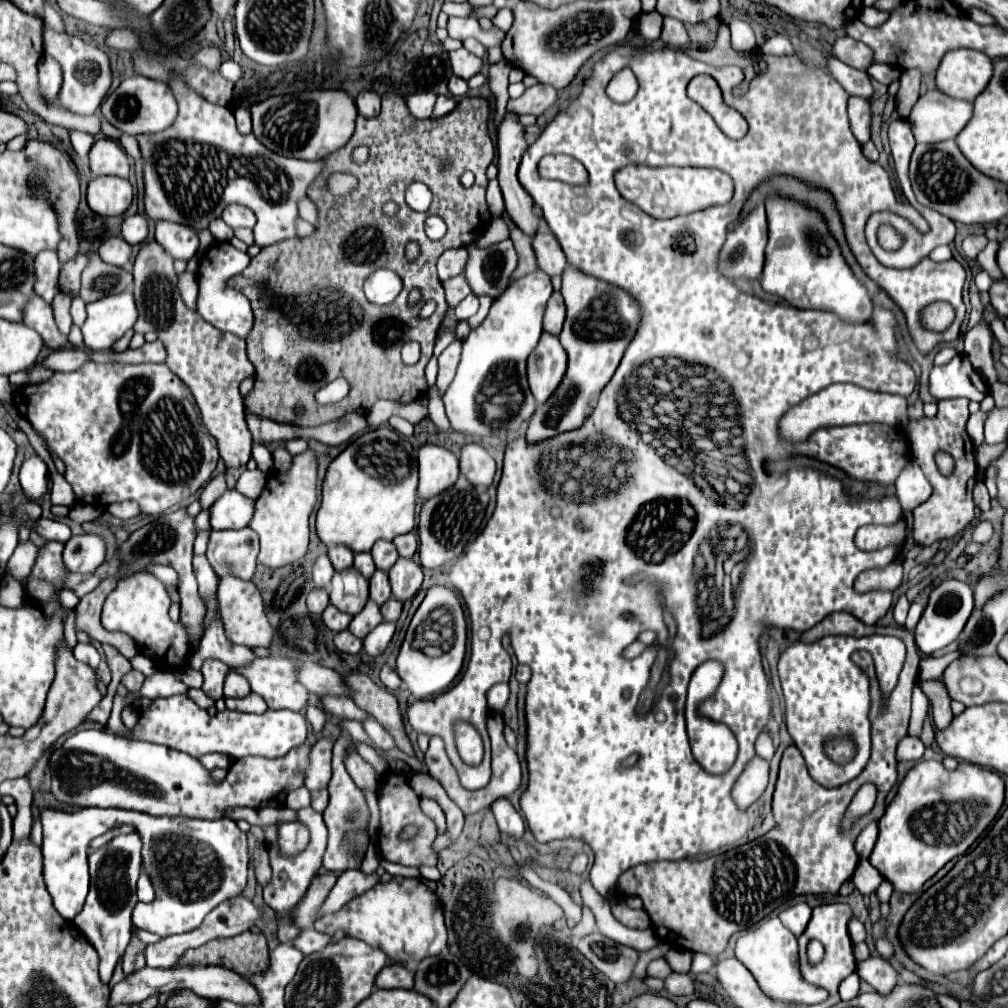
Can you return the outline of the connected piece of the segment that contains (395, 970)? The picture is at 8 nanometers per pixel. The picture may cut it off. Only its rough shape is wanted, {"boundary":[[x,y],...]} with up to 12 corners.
{"boundary":[[386,965],[378,989],[412,989],[414,973]]}

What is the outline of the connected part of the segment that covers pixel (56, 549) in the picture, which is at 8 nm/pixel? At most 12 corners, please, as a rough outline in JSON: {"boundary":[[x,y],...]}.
{"boundary":[[50,541],[38,551],[32,575],[64,588],[67,570],[62,543]]}

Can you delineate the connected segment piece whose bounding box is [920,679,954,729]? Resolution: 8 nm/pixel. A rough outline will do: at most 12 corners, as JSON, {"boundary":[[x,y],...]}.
{"boundary":[[940,679],[920,681],[936,727],[952,721],[950,695]]}

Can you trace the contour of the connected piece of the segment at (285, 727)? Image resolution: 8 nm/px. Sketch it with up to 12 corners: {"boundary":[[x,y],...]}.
{"boundary":[[188,695],[154,699],[132,740],[197,759],[282,757],[302,713],[208,715]]}

